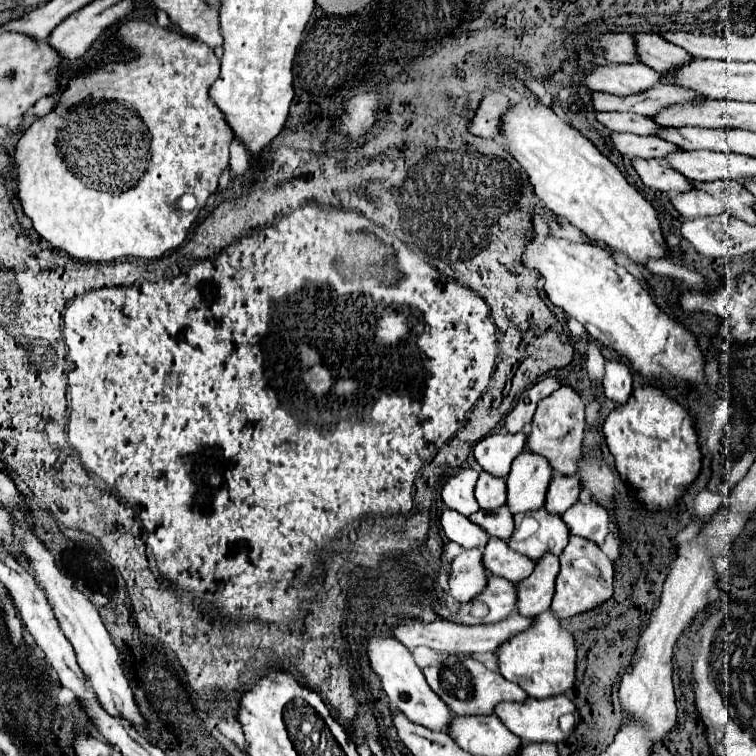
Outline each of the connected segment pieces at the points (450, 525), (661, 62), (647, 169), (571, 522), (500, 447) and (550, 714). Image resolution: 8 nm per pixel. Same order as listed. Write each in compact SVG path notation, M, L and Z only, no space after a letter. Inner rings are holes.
M445 509L443 515L441 515L441 527L443 527L443 533L449 541L461 545L463 549L473 549L477 545L485 545L489 541L487 533L471 523L467 517L463 517L461 513L457 511L451 511L451 509Z
M635 33L633 39L639 49L637 61L649 65L657 73L667 73L669 69L683 65L685 61L691 59L691 55L685 49L667 43L657 33Z
M633 159L633 169L639 173L641 181L659 191L689 191L689 181L669 165L657 161L657 159Z
M575 503L569 511L561 515L565 525L569 527L571 535L595 541L597 545L603 545L607 533L609 533L609 515L607 511L597 503Z
M493 433L485 439L481 439L473 453L477 463L495 477L507 477L513 459L523 451L525 447L525 433Z
M555 695L555 697L547 697L547 699L531 699L531 697L527 697L523 703L501 703L501 705L497 705L497 709L493 713L521 741L527 741L527 743L541 743L541 741L559 743L559 741L567 739L567 735L559 727L559 717L565 715L565 713L575 713L575 705L565 695Z

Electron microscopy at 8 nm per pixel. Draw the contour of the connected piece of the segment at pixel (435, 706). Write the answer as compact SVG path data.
M373 635L373 637L369 637L367 657L371 663L371 671L379 677L381 687L387 693L389 705L393 709L401 709L413 723L423 725L427 729L433 729L433 731L445 731L447 729L447 725L451 723L451 717L453 717L449 707L429 689L421 669L413 661L411 651L403 643L399 643L393 637Z

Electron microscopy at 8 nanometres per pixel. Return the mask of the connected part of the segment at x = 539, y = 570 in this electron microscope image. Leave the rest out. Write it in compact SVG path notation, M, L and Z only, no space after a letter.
M555 555L543 557L533 573L517 585L517 611L523 617L535 617L549 609L559 573L559 559Z

